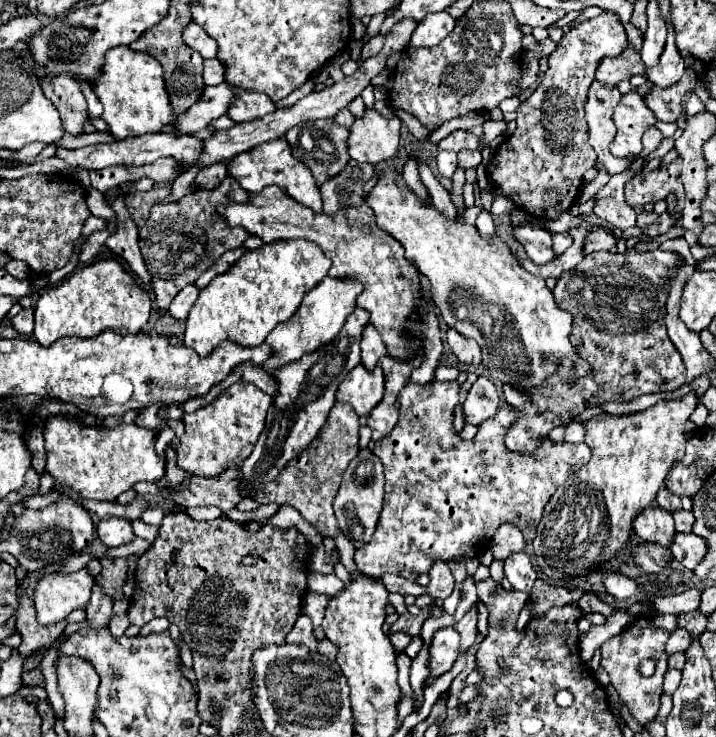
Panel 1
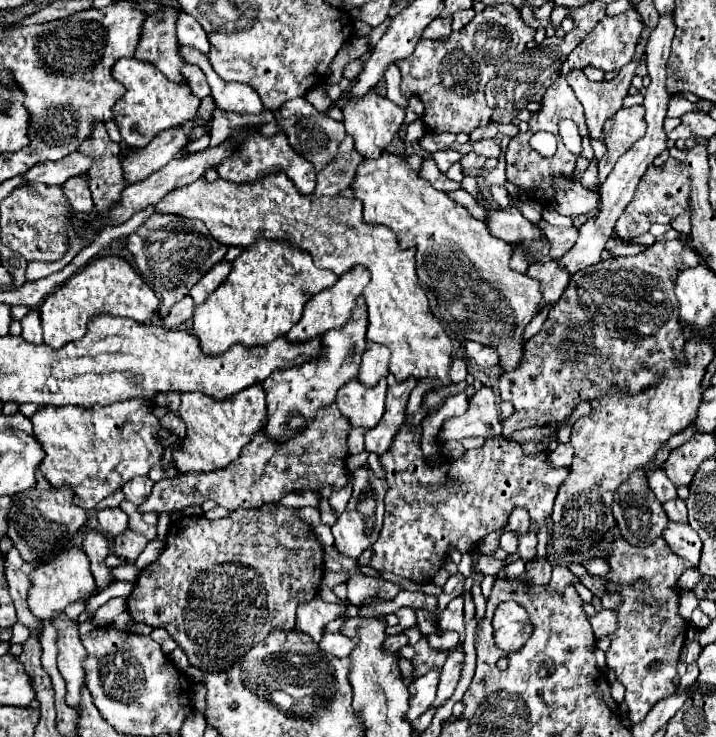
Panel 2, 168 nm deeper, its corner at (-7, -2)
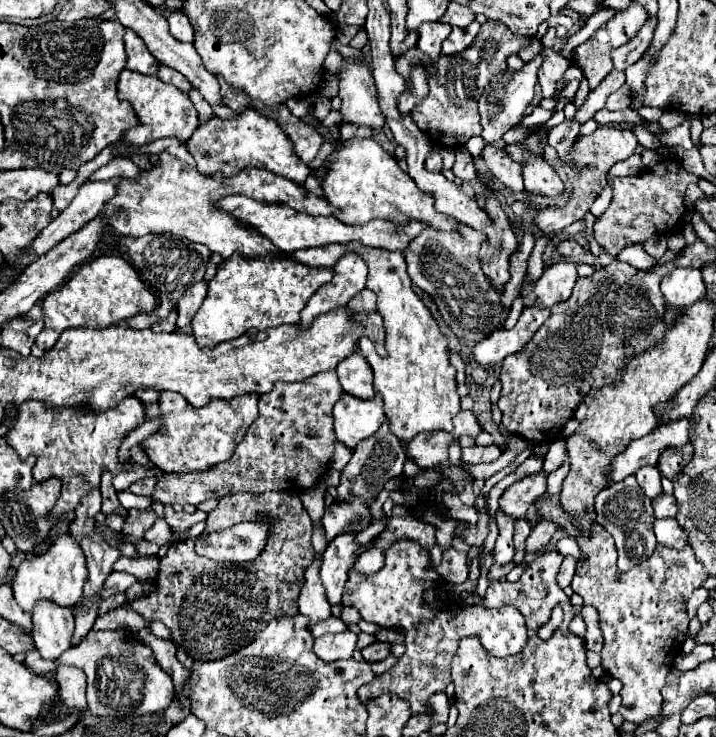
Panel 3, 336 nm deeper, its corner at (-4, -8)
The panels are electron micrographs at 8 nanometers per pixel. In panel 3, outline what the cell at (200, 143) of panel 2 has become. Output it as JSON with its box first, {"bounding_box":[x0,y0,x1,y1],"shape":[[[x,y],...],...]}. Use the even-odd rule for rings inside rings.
{"bounding_box":[188,88,213,123],"shape":[[[196,88],[188,93],[190,100],[194,104],[198,112],[199,123],[205,123],[213,115],[211,105],[203,98]]]}

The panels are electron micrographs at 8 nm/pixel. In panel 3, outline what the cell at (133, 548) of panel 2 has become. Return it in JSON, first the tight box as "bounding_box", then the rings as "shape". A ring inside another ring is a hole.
{"bounding_box":[124,507,156,545],"shape":[[[152,507],[130,509],[128,517],[126,517],[126,523],[124,523],[126,539],[130,539],[130,541],[134,541],[134,545],[138,545],[143,540],[146,529],[154,523],[154,517],[156,517],[156,513],[152,511]]]}

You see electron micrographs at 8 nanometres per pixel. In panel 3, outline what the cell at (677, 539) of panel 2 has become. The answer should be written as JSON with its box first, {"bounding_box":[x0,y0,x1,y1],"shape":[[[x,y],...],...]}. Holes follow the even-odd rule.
{"bounding_box":[654,517,688,549],"shape":[[[674,517],[656,519],[654,521],[654,533],[656,533],[658,543],[672,547],[672,549],[684,549],[684,545],[688,543],[686,531],[676,523]]]}

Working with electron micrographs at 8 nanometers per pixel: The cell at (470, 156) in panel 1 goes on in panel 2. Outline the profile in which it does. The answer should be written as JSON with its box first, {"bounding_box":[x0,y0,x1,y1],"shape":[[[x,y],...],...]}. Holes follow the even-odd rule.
{"bounding_box":[461,151,487,169],"shape":[[[471,151],[471,153],[463,155],[463,159],[461,159],[461,167],[463,167],[463,169],[479,169],[479,167],[485,165],[485,161],[487,161],[487,157],[477,155],[477,153]]]}

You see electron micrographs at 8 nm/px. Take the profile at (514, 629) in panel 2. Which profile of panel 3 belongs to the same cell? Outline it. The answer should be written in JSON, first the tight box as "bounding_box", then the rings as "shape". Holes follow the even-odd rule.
{"bounding_box":[342,539,526,715],"shape":[[[400,539],[392,549],[388,547],[388,551],[384,551],[384,567],[380,571],[372,575],[358,573],[354,567],[348,571],[342,605],[356,607],[362,619],[368,623],[402,631],[406,647],[404,655],[390,671],[374,677],[372,683],[360,687],[356,695],[364,705],[368,699],[374,699],[374,691],[376,695],[392,691],[408,701],[412,715],[428,713],[428,699],[434,693],[444,691],[452,681],[450,661],[464,637],[478,637],[480,645],[496,657],[516,655],[526,645],[526,623],[516,607],[486,609],[480,605],[466,605],[456,597],[440,597],[446,591],[444,581],[432,567],[434,563],[428,549],[412,543],[412,539]]]}

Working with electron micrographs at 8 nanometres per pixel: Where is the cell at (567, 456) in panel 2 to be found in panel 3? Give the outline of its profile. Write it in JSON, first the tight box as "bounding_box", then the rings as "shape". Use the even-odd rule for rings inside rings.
{"bounding_box":[500,473,546,519],"shape":[[[534,473],[532,477],[524,477],[522,481],[516,481],[500,495],[500,509],[514,519],[522,519],[528,511],[528,507],[546,491],[546,473]]]}

